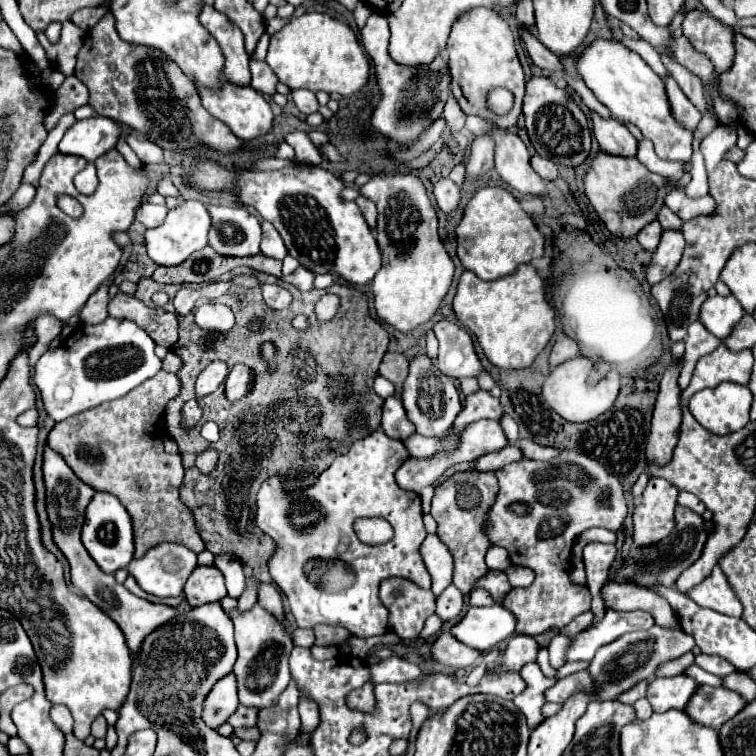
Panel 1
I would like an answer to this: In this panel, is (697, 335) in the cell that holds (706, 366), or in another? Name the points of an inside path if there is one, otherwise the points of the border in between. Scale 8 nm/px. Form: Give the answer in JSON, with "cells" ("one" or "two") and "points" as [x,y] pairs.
{"cells":"two","points":[[683,391],[691,383],[697,361],[706,354],[715,351],[722,344]]}

